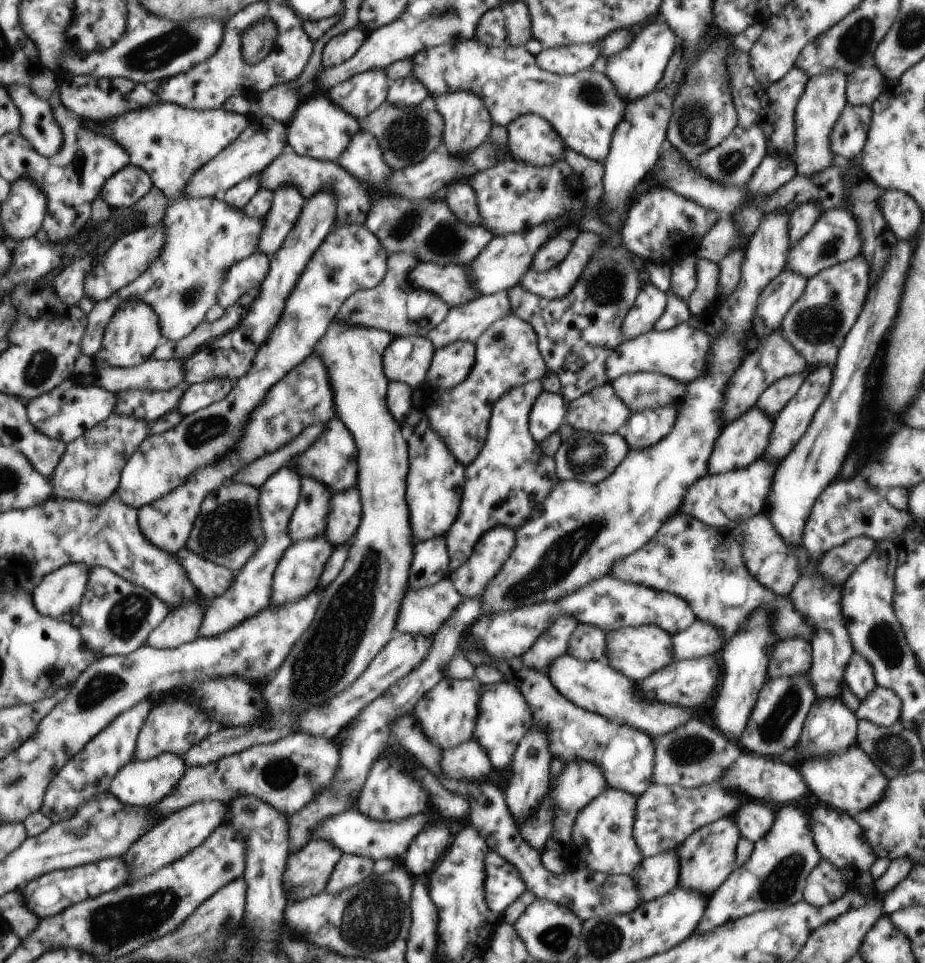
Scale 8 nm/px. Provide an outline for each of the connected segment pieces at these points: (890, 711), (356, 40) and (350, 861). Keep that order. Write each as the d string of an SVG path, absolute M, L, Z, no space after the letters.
M877 686L860 703L855 717L878 726L892 726L901 718L901 698L892 689Z
M358 27L351 28L342 34L328 36L322 45L324 67L335 67L349 61L366 40L367 33Z
M344 853L334 867L324 892L338 894L356 886L372 875L374 863L372 859Z

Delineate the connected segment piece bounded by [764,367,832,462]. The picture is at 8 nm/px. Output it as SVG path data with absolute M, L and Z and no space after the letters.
M818 367L816 372L810 372L806 378L804 378L800 390L794 395L794 398L788 402L788 406L777 414L774 419L774 430L772 430L772 436L770 436L770 444L764 452L764 460L770 460L770 462L780 462L782 458L786 458L790 454L790 450L798 444L798 440L804 436L812 416L816 414L818 406L822 404L824 396L828 394L828 386L830 386L830 380L832 380L832 374L828 367Z

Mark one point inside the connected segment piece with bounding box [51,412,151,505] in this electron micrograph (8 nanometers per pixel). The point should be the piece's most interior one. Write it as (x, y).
(90, 469)

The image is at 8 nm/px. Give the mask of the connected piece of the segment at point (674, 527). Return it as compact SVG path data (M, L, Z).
M680 512L661 526L652 541L639 548L630 558L616 562L610 575L683 598L691 606L698 621L722 630L724 646L745 626L755 611L762 608L768 610L768 606L772 630L780 640L810 640L814 634L814 626L810 626L806 618L794 610L794 604L788 598L778 596L751 575L744 565L740 543L734 541L727 531L715 529Z

